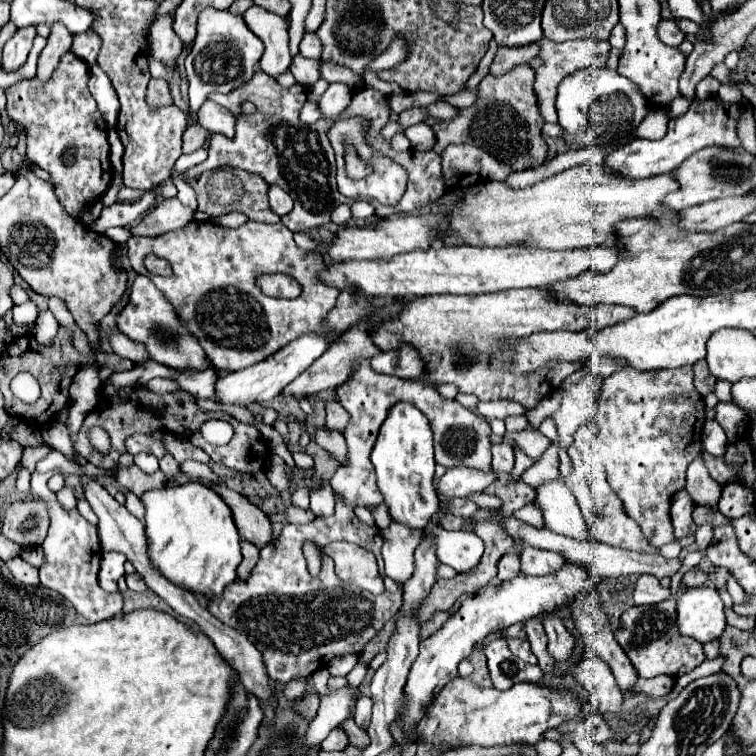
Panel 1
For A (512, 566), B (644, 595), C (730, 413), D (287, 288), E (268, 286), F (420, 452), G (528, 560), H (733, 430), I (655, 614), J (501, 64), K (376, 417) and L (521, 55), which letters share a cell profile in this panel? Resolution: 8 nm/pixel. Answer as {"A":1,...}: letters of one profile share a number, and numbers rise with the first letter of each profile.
{"A":1,"B":2,"C":3,"D":4,"E":4,"F":5,"G":6,"H":3,"I":7,"J":8,"K":9,"L":8}

